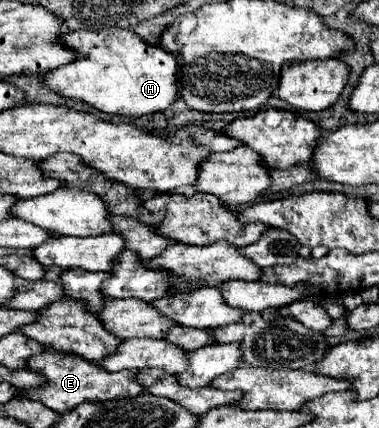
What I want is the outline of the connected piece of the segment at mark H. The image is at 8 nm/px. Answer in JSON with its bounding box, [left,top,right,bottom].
[43,26,177,118]

